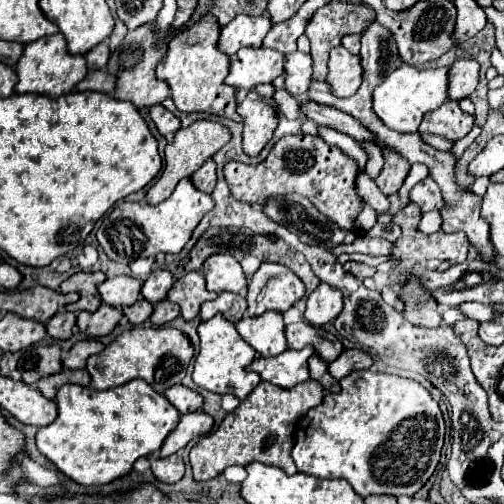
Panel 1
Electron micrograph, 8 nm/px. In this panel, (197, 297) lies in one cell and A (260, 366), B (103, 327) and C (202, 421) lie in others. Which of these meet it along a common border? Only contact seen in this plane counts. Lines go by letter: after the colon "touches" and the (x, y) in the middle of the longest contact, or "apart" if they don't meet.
A: apart
B: apart
C: apart

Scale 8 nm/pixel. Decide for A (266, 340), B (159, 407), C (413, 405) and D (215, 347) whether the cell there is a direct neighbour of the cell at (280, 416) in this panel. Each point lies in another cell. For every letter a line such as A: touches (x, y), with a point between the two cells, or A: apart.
A: apart
B: apart
C: touches (296, 431)
D: touches (252, 390)

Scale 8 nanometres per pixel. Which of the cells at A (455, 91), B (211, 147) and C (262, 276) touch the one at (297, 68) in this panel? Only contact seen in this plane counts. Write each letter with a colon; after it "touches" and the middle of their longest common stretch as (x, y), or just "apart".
A: apart
B: apart
C: apart

